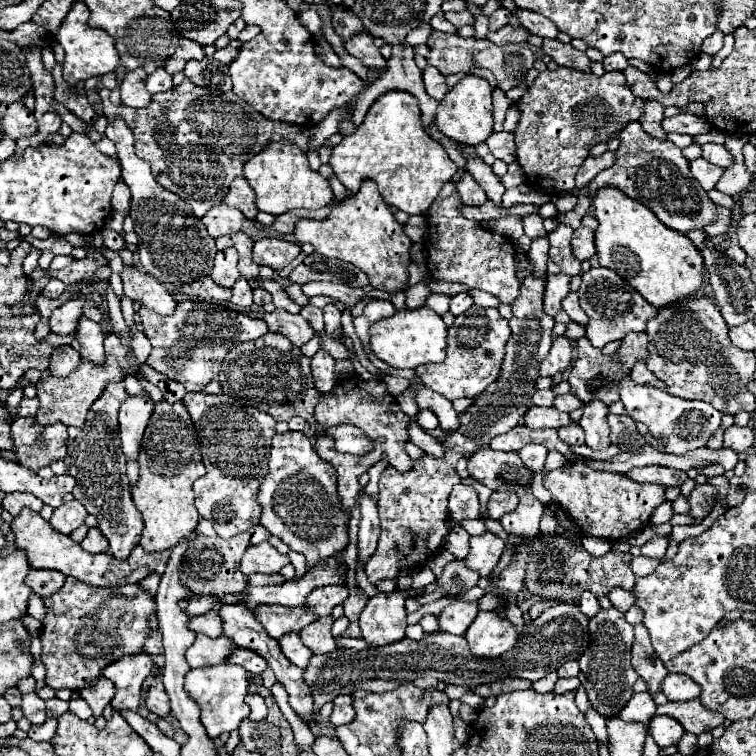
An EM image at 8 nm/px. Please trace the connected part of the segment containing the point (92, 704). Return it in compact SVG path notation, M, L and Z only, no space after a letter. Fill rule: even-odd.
M99 678L99 682L95 686L81 690L81 698L93 710L93 718L99 718L103 714L105 706L111 702L113 696L115 696L115 686L107 678Z

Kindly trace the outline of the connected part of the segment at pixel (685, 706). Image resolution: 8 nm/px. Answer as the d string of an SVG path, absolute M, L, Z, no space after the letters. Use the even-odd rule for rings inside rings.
M687 700L687 702L667 702L663 706L657 706L655 715L667 715L675 720L679 720L679 724L691 732L691 734L703 734L713 730L715 726L721 726L725 722L723 714L717 714L713 710L705 710L705 706L701 706L701 700Z

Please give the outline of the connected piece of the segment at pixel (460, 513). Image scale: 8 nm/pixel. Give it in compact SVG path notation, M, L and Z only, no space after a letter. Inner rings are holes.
M462 483L455 485L448 502L449 514L455 524L471 518L481 518L480 501L473 487Z

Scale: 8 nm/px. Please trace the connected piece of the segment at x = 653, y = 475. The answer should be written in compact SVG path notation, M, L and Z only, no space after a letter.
M647 466L647 468L633 468L627 472L629 478L635 482L651 482L661 486L681 486L681 482L687 478L683 470L665 468L665 466Z

